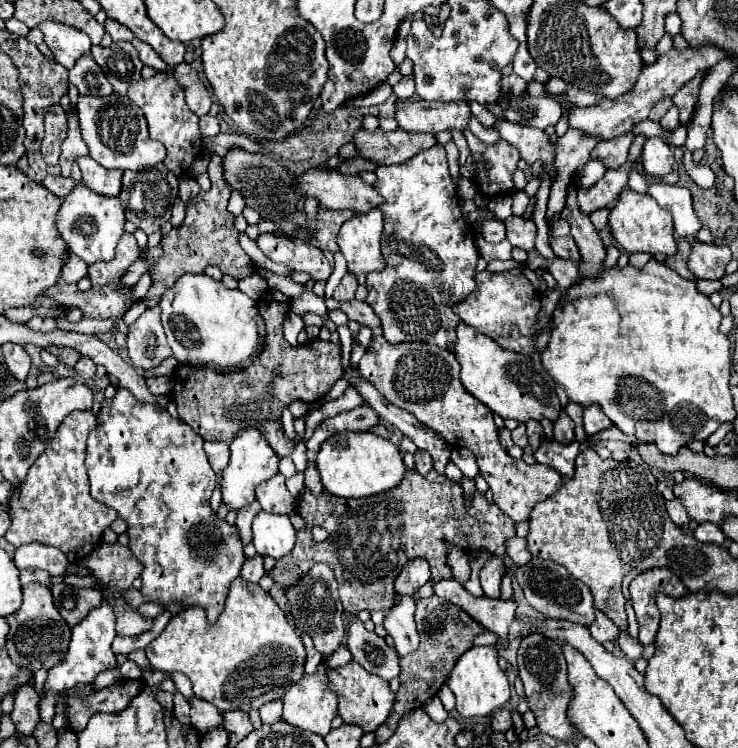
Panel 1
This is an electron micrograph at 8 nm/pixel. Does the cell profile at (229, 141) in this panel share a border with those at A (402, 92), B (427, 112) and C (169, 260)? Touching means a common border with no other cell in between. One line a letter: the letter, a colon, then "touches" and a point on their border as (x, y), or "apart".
A: apart
B: apart
C: touches (216, 153)

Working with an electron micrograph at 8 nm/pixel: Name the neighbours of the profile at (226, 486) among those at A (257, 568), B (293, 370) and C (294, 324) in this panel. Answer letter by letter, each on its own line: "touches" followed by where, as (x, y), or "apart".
A: apart
B: touches (261, 435)
C: apart

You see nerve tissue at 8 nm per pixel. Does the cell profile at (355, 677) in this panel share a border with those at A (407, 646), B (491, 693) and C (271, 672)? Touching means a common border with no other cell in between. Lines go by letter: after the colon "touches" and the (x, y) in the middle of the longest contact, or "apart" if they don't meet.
A: apart
B: apart
C: apart

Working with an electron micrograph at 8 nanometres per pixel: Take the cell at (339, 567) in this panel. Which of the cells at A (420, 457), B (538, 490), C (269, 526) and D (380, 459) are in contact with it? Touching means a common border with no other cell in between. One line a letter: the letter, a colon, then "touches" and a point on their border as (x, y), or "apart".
A: touches (422, 473)
B: touches (503, 512)
C: touches (293, 546)
D: touches (368, 495)

